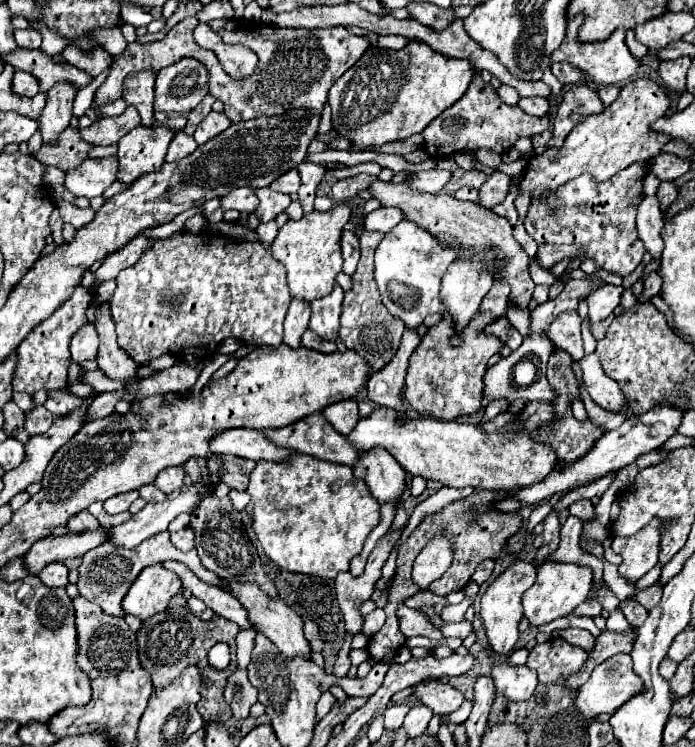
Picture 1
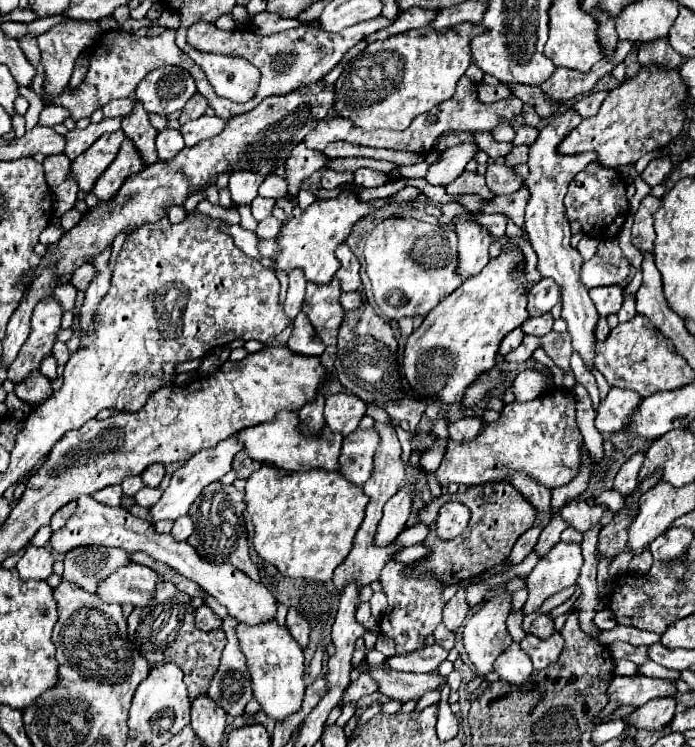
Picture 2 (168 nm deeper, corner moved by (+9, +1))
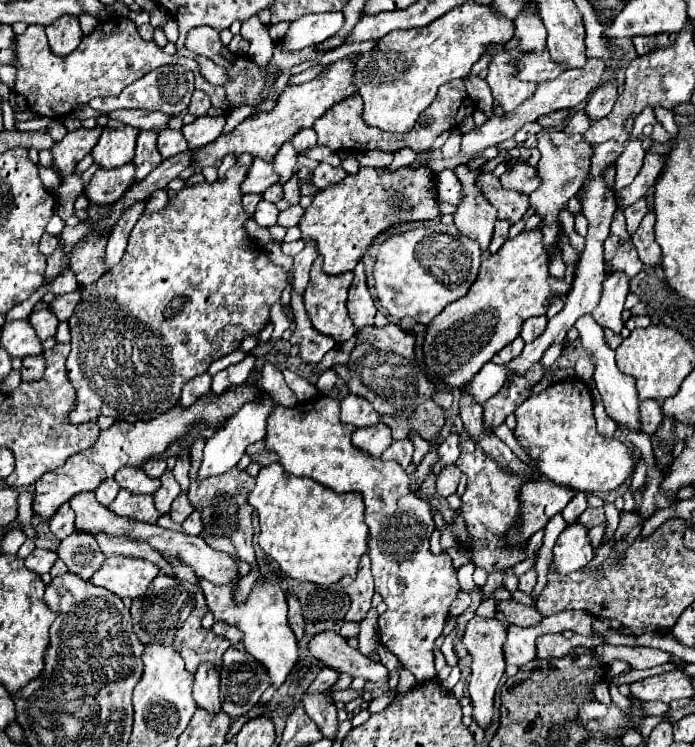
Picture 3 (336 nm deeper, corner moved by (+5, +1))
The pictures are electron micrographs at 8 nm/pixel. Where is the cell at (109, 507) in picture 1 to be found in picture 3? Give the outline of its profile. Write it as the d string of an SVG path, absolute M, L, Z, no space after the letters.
M105 479L105 481L99 485L99 489L95 491L95 497L97 497L97 501L99 501L101 505L111 505L113 499L117 497L119 489L121 489L121 487L117 485L115 479Z

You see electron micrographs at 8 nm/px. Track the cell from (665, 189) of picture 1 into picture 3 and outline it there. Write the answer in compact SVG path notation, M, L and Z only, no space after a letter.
M649 211L643 217L643 221L641 221L639 229L635 231L635 235L631 237L635 249L637 249L637 253L639 253L639 257L645 265L661 263L661 251L659 251L659 245L655 243L655 237L653 237L655 229L653 227L655 227L655 213Z

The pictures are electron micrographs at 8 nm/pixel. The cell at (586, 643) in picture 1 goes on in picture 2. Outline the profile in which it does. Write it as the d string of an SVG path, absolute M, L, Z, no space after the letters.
M539 615L539 617L533 617L531 625L529 625L529 633L539 637L539 639L547 639L551 637L551 633L555 633L553 629L553 621L549 615Z

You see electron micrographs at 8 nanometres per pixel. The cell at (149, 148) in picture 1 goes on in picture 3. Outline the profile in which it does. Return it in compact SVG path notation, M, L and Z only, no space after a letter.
M127 163L109 171L97 171L95 175L97 179L91 179L83 193L93 205L111 205L135 181L135 165Z

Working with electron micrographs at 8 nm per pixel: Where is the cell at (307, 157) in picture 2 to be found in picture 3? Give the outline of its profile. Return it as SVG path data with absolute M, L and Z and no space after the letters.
M303 129L303 131L299 131L299 133L291 139L291 143L293 143L295 151L297 151L299 155L303 155L305 151L309 151L309 149L313 149L313 147L317 145L317 135L315 135L313 129Z

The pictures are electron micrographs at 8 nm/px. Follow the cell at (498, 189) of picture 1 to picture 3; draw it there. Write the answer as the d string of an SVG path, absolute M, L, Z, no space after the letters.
M519 161L515 163L513 167L509 167L501 177L501 187L507 187L507 189L515 189L519 193L525 193L529 195L531 191L535 191L539 187L539 177L537 177L537 171L535 167Z

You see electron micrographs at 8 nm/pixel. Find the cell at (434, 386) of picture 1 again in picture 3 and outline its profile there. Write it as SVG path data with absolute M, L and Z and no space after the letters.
M523 231L515 239L507 239L501 251L493 253L487 261L481 263L479 275L475 283L471 285L471 291L463 295L463 299L457 299L455 303L449 303L431 325L427 325L425 341L423 341L423 363L427 367L427 373L433 381L441 383L451 389L463 389L473 375L487 363L495 353L499 353L507 343L511 343L523 323L529 317L545 315L545 299L549 295L565 295L571 289L573 281L573 267L579 259L579 255L569 245L569 239L565 233L561 233L561 249L567 263L567 279L555 279L549 275L549 259L543 251L541 231Z

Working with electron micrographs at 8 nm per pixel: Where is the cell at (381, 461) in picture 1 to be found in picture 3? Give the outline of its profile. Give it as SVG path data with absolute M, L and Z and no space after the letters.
M385 423L353 431L353 445L369 453L371 457L381 457L381 453L391 445L391 441L391 429Z

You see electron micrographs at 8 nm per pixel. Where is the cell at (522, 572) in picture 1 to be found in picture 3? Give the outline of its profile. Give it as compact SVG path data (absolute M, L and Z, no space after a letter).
M475 615L469 623L467 629L463 633L463 643L469 651L469 655L473 657L471 663L471 679L469 679L469 695L471 695L471 703L473 703L473 719L485 729L493 717L493 697L497 691L497 685L505 673L505 659L503 659L503 643L507 639L507 627L503 621L499 621L497 617L493 619L483 619L479 615Z

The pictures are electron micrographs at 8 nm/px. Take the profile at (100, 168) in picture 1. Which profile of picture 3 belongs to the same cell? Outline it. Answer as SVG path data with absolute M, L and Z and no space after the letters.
M109 121L101 133L99 143L93 147L93 163L99 169L115 169L129 161L135 155L135 137L139 129L129 127L121 121Z

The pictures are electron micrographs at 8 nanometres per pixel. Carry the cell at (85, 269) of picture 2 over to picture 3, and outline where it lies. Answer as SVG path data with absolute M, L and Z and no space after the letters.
M81 287L77 289L77 291L73 291L73 293L67 293L67 295L59 295L53 303L51 303L51 311L57 315L57 319L59 321L65 321L65 319L69 319L71 315L73 315L73 311L75 311L75 305L79 303L79 299L81 299Z

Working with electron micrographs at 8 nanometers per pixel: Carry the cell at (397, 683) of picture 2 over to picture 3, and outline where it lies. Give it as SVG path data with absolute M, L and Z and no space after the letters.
M339 633L315 635L309 643L309 651L335 671L343 671L351 677L363 677L371 683L389 681L389 671L383 663L369 659L367 655L359 653L359 649L351 649Z

